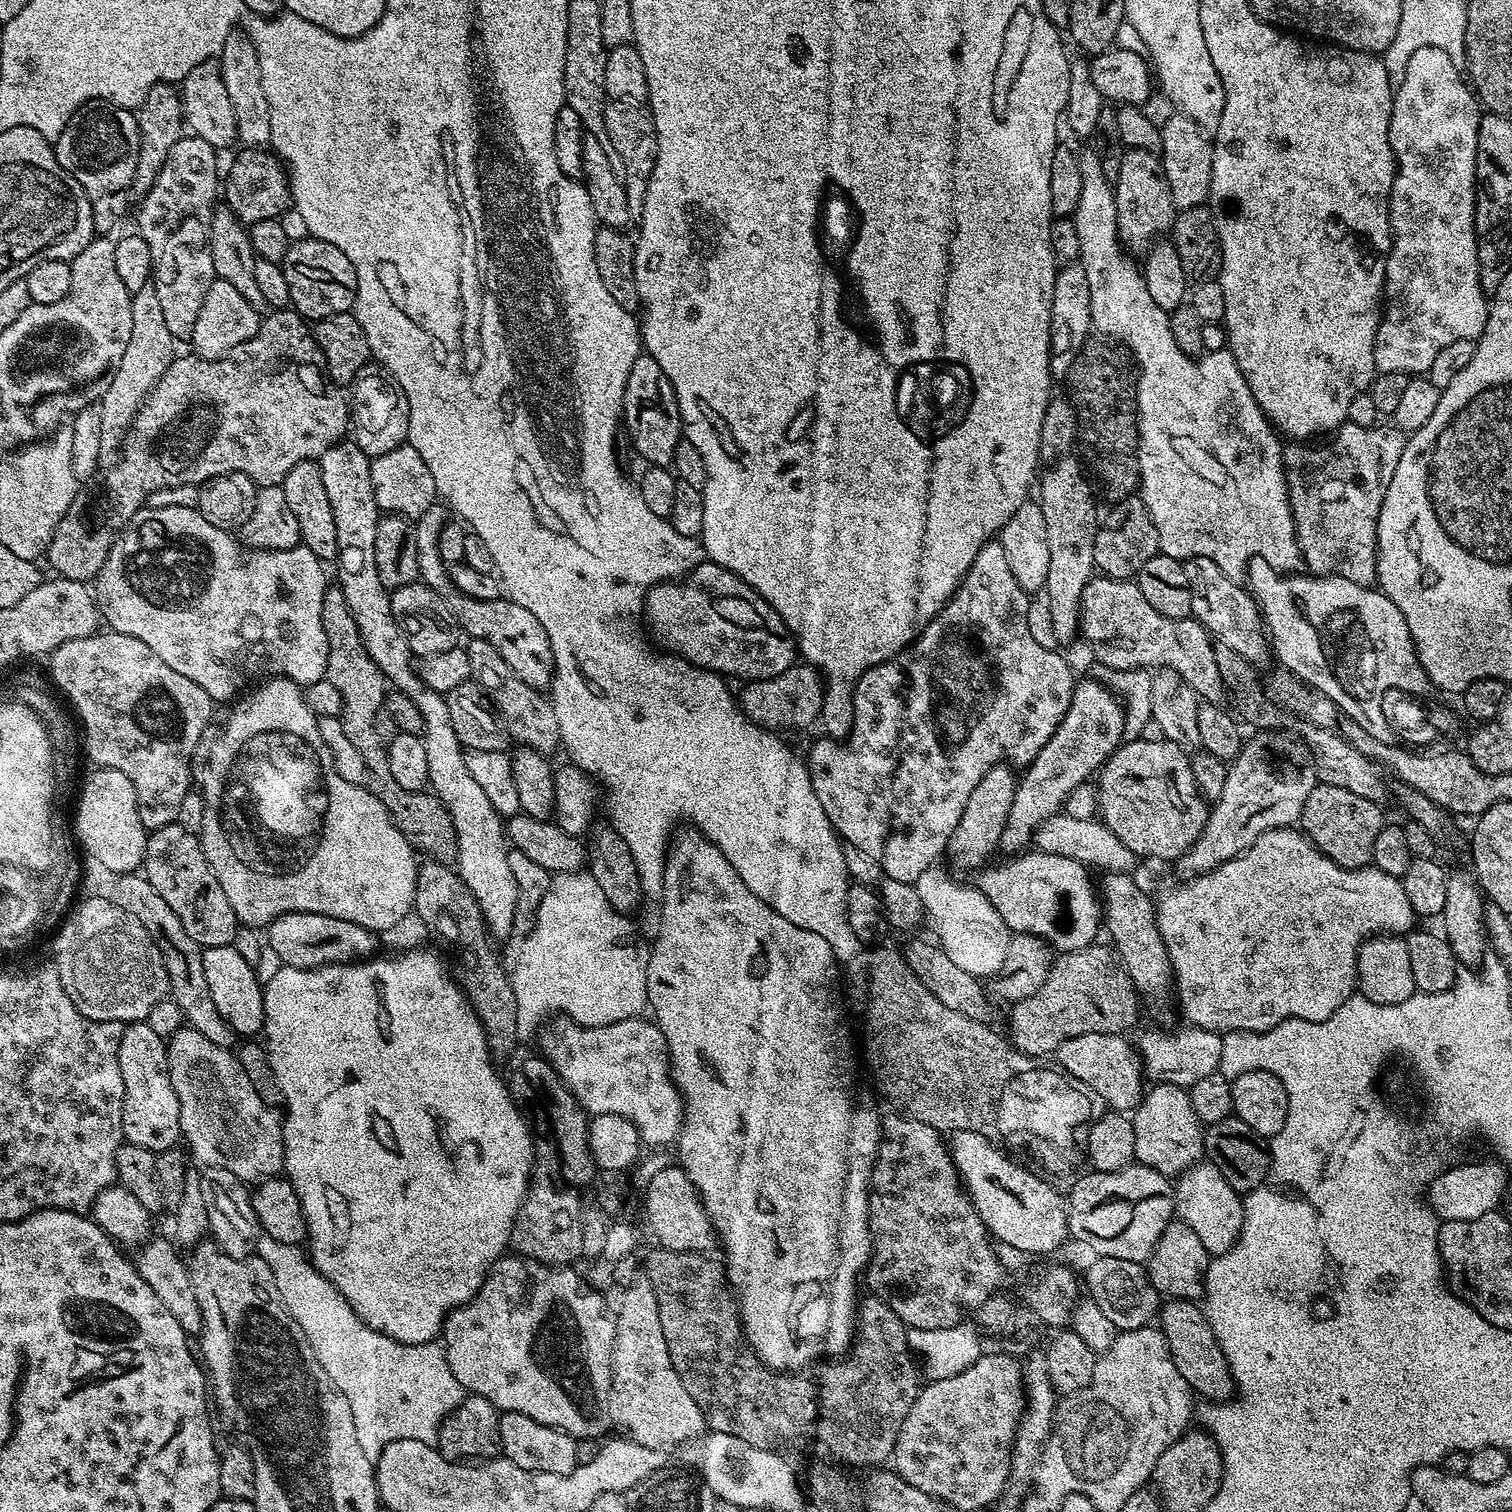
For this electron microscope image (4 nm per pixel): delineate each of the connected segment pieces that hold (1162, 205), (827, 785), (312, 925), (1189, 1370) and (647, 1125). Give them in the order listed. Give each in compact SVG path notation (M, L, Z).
M1129 148L1123 153L1120 169L1114 172L1116 193L1116 213L1118 214L1118 234L1120 243L1133 253L1143 253L1157 238L1171 233L1178 209L1170 198L1170 186L1166 182L1164 166L1155 152Z
M999 539L989 540L982 550L978 550L978 558L974 558L970 570L960 579L956 593L944 603L944 609L929 620L920 635L897 656L866 670L856 679L856 686L852 690L852 733L847 740L841 742L819 738L806 755L814 794L818 794L818 802L822 802L822 810L826 810L826 818L832 823L837 837L845 845L862 850L862 854L870 854L870 858L874 858L874 862L878 862L878 866L882 866L882 870L886 870L886 874L898 882L913 885L928 867L935 865L947 853L950 834L954 834L954 826L958 826L958 818L962 818L962 810L966 810L966 802L970 802L970 793L974 786L978 786L978 782L982 782L986 770L1030 763L1038 750L1042 750L1042 746L1054 738L1054 730L1058 730L1070 706L1072 691L1078 683L1077 677L1072 677L1072 668L1059 656L1059 651L1038 646L1038 642L1034 642L1030 626L1026 626L1029 599L1029 593L1022 591L1015 581L1006 563L1006 550L1002 550Z
M309 912L282 914L266 929L267 947L273 948L278 953L281 965L289 968L321 968L324 964L356 962L371 957L377 951L376 940L377 933L354 922Z
M1169 1299L1158 1313L1158 1327L1166 1338L1174 1366L1178 1366L1178 1374L1186 1378L1197 1397L1208 1402L1224 1402L1235 1393L1236 1384L1232 1380L1230 1366L1199 1303Z
M556 1018L539 1033L539 1044L539 1051L544 1059L560 1075L562 1083L570 1090L570 1094L574 1094L574 1098L583 1106L585 1112L592 1116L618 1114L634 1122L640 1132L641 1145L648 1147L649 1144L652 1148L660 1148L663 1144L675 1145L684 1121L684 1100L680 1097L676 1083L672 1081L666 1038L651 1019L623 1020L608 1024L605 1028L583 1028L573 1020Z

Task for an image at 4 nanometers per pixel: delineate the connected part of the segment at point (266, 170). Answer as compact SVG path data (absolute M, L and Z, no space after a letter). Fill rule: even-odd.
M244 146L239 150L241 152L233 158L228 168L228 177L222 180L223 203L245 226L283 216L290 208L290 189L288 174L280 157L264 148Z

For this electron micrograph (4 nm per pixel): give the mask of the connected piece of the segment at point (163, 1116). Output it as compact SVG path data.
M133 1022L127 1025L122 1034L122 1042L118 1046L118 1066L122 1066L122 1086L124 1087L122 1126L125 1141L155 1153L177 1147L182 1140L180 1107L178 1106L178 1094L174 1094L174 1086L170 1082L168 1073L168 1045L165 1037L154 1034L154 1030L150 1030L147 1022Z

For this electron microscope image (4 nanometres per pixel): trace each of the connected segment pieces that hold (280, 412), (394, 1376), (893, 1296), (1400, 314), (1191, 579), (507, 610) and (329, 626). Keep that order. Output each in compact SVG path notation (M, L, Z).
M272 310L267 314L269 316L265 315L261 319L260 328L249 340L242 342L238 346L234 346L234 350L230 350L222 358L218 358L217 360L202 360L195 354L187 354L188 356L177 355L173 359L172 365L166 370L166 374L162 374L162 378L158 378L158 382L152 388L152 393L144 399L144 405L136 412L136 418L132 421L132 426L128 429L124 437L124 442L120 446L118 453L118 459L120 461L109 470L108 477L104 480L104 492L90 497L85 504L83 500L84 496L80 494L76 495L70 504L70 508L66 510L65 516L62 517L56 529L52 532L51 540L47 543L46 559L48 558L49 566L56 571L53 573L57 577L66 580L95 581L96 575L100 573L102 566L106 562L106 558L110 554L110 546L116 540L116 533L124 527L126 521L139 508L147 505L148 496L151 492L157 492L163 488L173 488L174 486L186 486L187 484L199 486L205 484L210 478L221 476L222 474L230 474L231 472L246 474L246 478L250 478L260 488L275 488L283 485L286 474L290 474L290 470L294 470L294 466L298 466L298 462L302 462L303 460L319 461L320 456L326 454L326 450L330 450L330 446L341 443L349 435L349 401L345 397L343 400L336 393L339 391L330 383L326 375L324 355L320 347L317 346L315 335L310 331L304 317L295 310Z
M261 1234L255 1255L260 1256L266 1266L270 1266L286 1310L292 1315L294 1322L302 1326L302 1334L306 1334L318 1362L322 1362L322 1370L330 1374L334 1386L344 1395L346 1402L350 1402L350 1414L354 1414L354 1430L358 1430L358 1442L362 1442L362 1450L375 1458L384 1451L386 1441L435 1441L443 1421L466 1396L464 1387L458 1382L458 1378L454 1378L454 1370L450 1368L443 1343L435 1339L421 1344L400 1344L378 1330L368 1328L366 1322L358 1318L350 1302L346 1302L340 1291L313 1266L307 1251L301 1245L277 1242L276 1239Z
M907 1122L908 1124L888 1124L883 1125L880 1134L880 1147L875 1164L872 1166L872 1179L868 1186L868 1229L872 1239L872 1254L868 1258L866 1269L866 1280L868 1276L868 1289L871 1295L877 1296L908 1328L918 1330L946 1330L950 1326L961 1323L965 1319L964 1315L975 1313L986 1298L997 1295L1004 1284L1006 1271L1001 1266L996 1256L996 1249L990 1239L990 1233L985 1228L982 1218L974 1210L972 1200L964 1190L964 1185L960 1175L956 1172L956 1166L952 1162L952 1157L948 1155L948 1145L942 1132L930 1124L919 1122Z
M1422 46L1410 54L1406 70L1399 77L1392 97L1392 117L1390 118L1390 146L1396 155L1396 177L1392 183L1392 201L1388 204L1388 217L1392 223L1392 249L1384 271L1384 291L1382 293L1382 319L1376 331L1374 342L1374 362L1377 373L1406 372L1409 374L1426 374L1430 362L1438 358L1438 350L1443 350L1453 342L1479 340L1486 326L1489 297L1480 285L1480 267L1478 266L1478 246L1476 245L1476 151L1478 150L1478 126L1482 115L1482 105L1469 81L1462 75L1461 65L1455 64L1446 54L1446 50L1434 46Z
M1195 556L1183 561L1183 566L1186 582L1190 586L1190 606L1195 620L1209 629L1211 635L1218 638L1219 643L1242 654L1242 658L1246 658L1249 664L1260 666L1264 659L1269 659L1270 641L1266 635L1260 607L1251 595L1243 587L1240 589L1241 585L1230 579L1221 568L1214 566L1210 558Z
M442 502L432 504L426 514L422 514L420 519L415 521L416 529L416 545L418 546L418 566L421 583L427 585L428 588L434 590L440 597L448 603L457 623L463 630L463 633L471 639L489 642L505 659L506 664L514 670L514 674L526 682L532 688L545 689L551 683L552 677L552 656L550 650L549 636L546 630L542 628L542 624L538 622L538 618L530 613L530 610L523 609L518 603L509 600L507 597L501 596L498 599L478 600L464 595L454 586L452 575L449 567L441 560L441 556L437 552L438 534L444 529L450 518L450 510L448 506Z
M329 586L322 598L322 630L326 630L326 646L328 647L326 679L334 682L338 694L342 694L342 706L344 708L339 715L342 730L346 730L350 742L354 742L354 746L358 746L358 754L362 754L362 758L366 762L366 770L368 771L366 787L368 791L374 794L374 798L378 798L378 802L382 802L382 806L386 806L386 810L417 853L423 854L425 852L423 854L425 857L434 859L439 864L455 865L458 854L458 838L454 834L454 822L444 803L428 790L423 792L402 790L402 786L398 786L394 774L390 774L390 758L387 747L378 738L378 734L374 734L374 714L378 714L378 710L384 707L386 681L382 670L378 670L374 658L370 658L370 654L364 648L362 634L358 634L358 622L354 622L354 614L350 614L350 606L346 606L346 594L342 594L339 586Z

